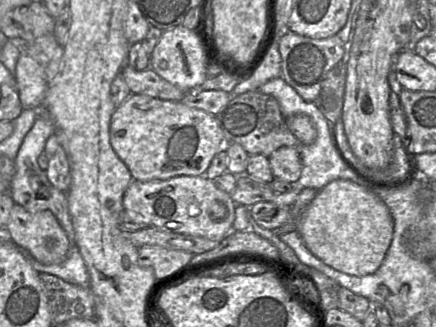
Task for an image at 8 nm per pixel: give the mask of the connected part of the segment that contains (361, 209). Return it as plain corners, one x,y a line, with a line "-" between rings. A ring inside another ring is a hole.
333,180
317,191
298,221
298,233
311,253
332,268
353,276
374,273
382,264
393,237
393,219
387,205
372,191
380,189
366,182
368,187
350,180

